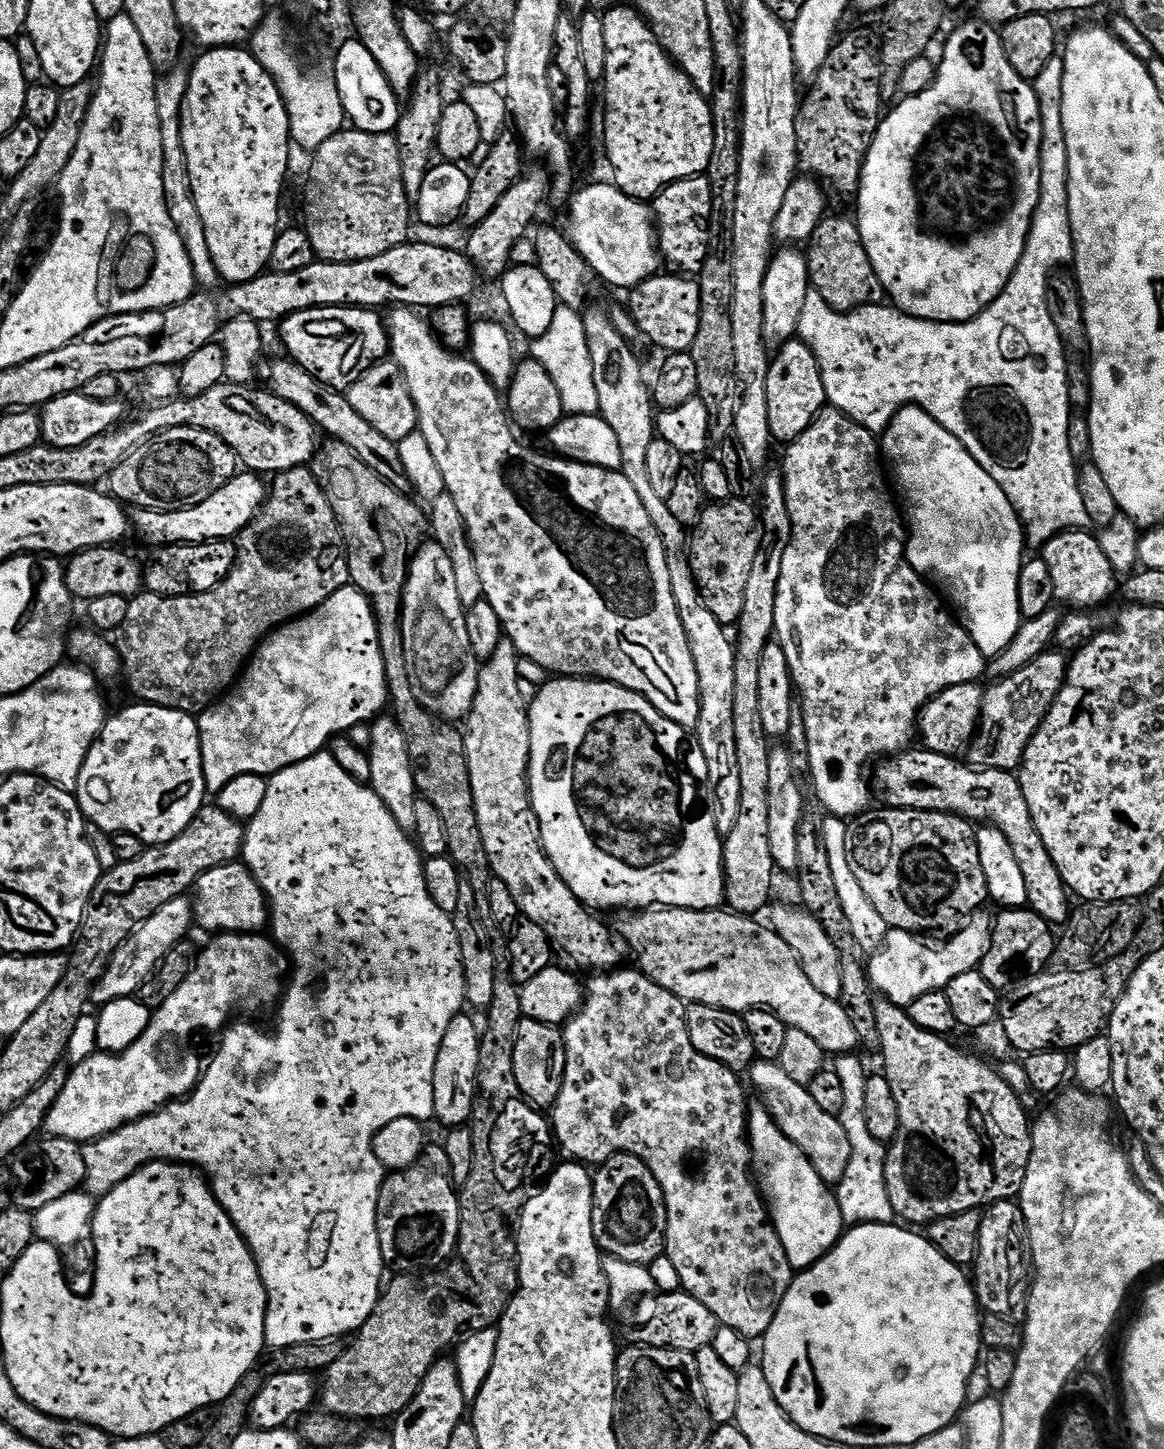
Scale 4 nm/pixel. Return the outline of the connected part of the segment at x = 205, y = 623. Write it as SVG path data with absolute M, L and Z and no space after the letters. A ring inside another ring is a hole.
M311 467L295 468L279 473L276 480L270 484L270 495L266 503L260 509L259 514L240 531L239 536L235 537L236 545L236 565L232 567L232 572L223 580L217 588L209 592L199 592L193 596L159 596L147 590L129 599L130 614L126 614L126 622L122 629L122 635L118 640L118 651L122 661L122 672L128 675L128 684L132 687L132 692L137 701L145 704L157 704L163 708L173 708L179 712L191 712L199 714L215 704L221 699L241 679L242 673L249 660L252 659L257 648L264 643L271 632L276 631L282 624L289 620L295 620L298 616L304 616L308 612L314 611L330 594L334 594L340 588L347 588L350 584L348 574L348 550L344 546L344 535L340 533L340 527L336 525L334 510L330 510L330 502L322 490L322 486L317 482L316 476L312 473Z

